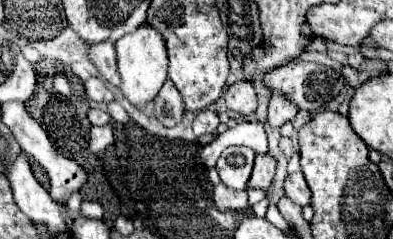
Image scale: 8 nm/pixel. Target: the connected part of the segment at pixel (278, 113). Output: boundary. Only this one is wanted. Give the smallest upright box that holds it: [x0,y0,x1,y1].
[267,95,297,129]

